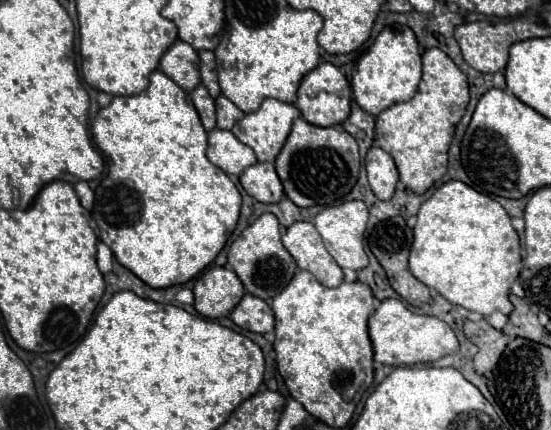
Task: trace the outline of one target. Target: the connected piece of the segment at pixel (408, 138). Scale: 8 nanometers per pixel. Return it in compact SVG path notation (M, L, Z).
M438 48L426 49L422 54L422 80L418 86L418 92L412 100L394 104L380 112L376 116L376 142L380 148L384 148L396 162L400 172L400 182L410 188L416 194L424 194L436 180L440 180L446 174L448 166L448 146L454 138L456 125L460 122L468 104L468 80L458 70L458 66Z

